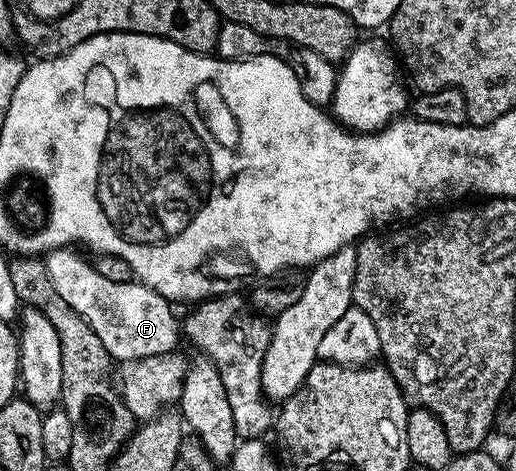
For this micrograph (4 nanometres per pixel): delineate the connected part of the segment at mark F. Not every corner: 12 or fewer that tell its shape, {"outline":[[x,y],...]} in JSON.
{"outline":[[75,248],[45,261],[112,359],[172,353],[181,322],[138,280],[105,280]]}

